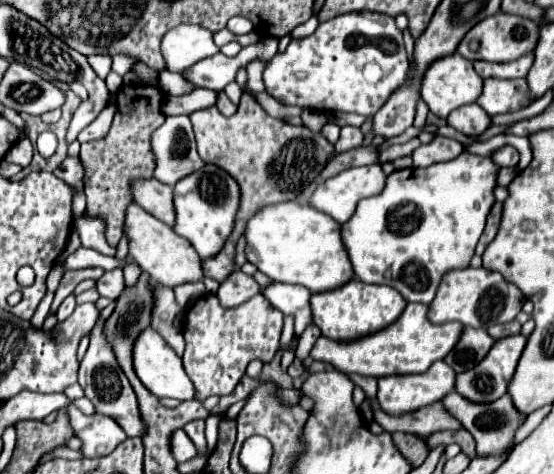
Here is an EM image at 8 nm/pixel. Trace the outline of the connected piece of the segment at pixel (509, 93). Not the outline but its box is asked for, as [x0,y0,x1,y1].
[476,79,532,115]

